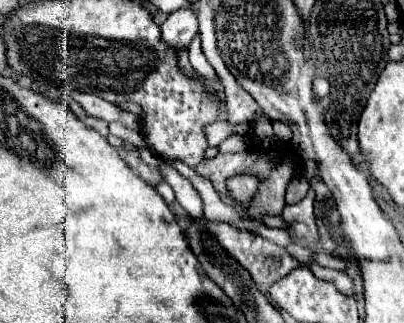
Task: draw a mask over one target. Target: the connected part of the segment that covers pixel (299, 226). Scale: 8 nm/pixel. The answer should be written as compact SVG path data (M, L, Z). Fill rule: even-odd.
M309 189L307 197L301 203L295 205L287 205L283 209L283 221L287 225L293 227L295 237L303 237L307 243L321 243L319 233L317 233L317 225L315 225L315 215L313 215L313 191Z

